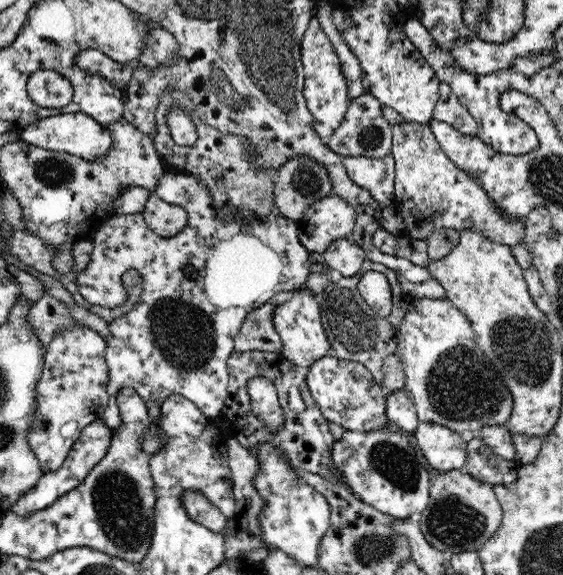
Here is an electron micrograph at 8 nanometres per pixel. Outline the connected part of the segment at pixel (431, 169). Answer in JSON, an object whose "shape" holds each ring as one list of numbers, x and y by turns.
{"shape":[[404,122,400,125,392,125,392,132,391,154,395,161,394,192,396,192,392,205,402,212,407,236,425,241,432,232,438,229,455,229,458,232,464,229,479,229,479,231,484,231,484,237,494,243,507,245,510,248,524,244,524,221,520,222,518,218,504,214,482,188,480,180,454,164,444,153,430,126]]}

